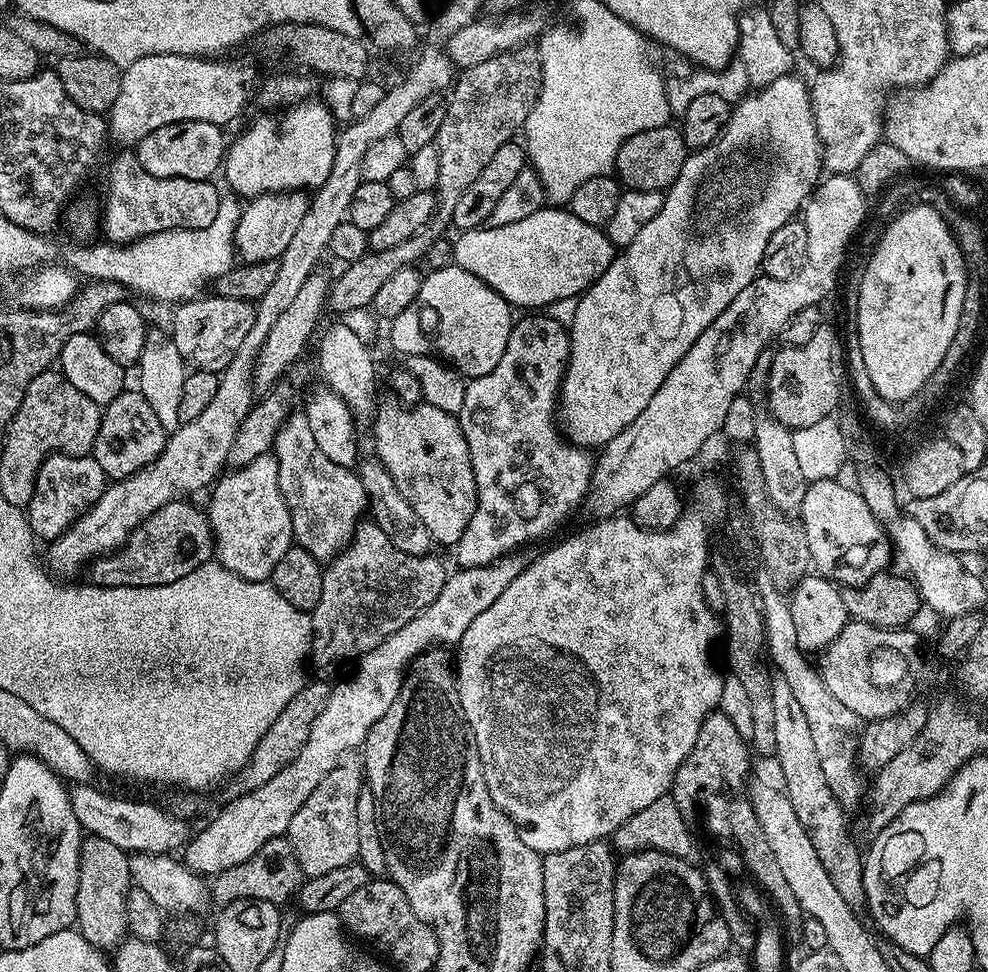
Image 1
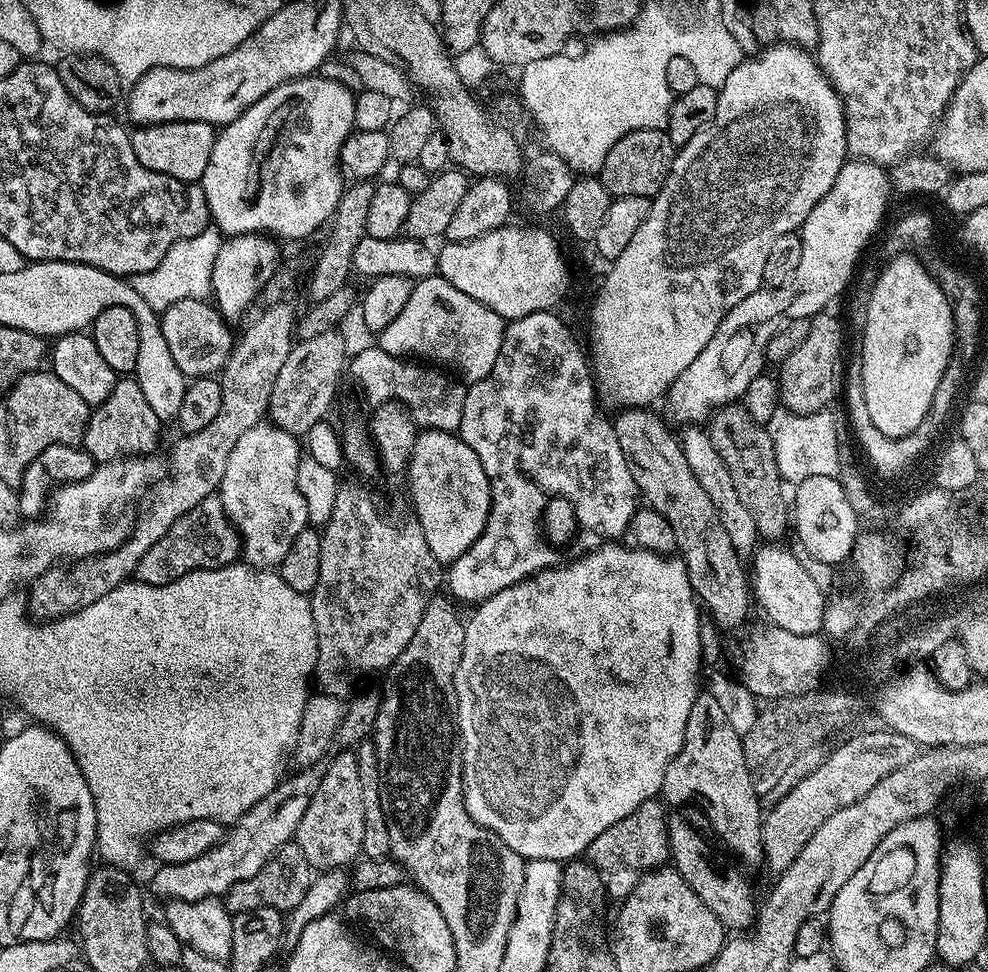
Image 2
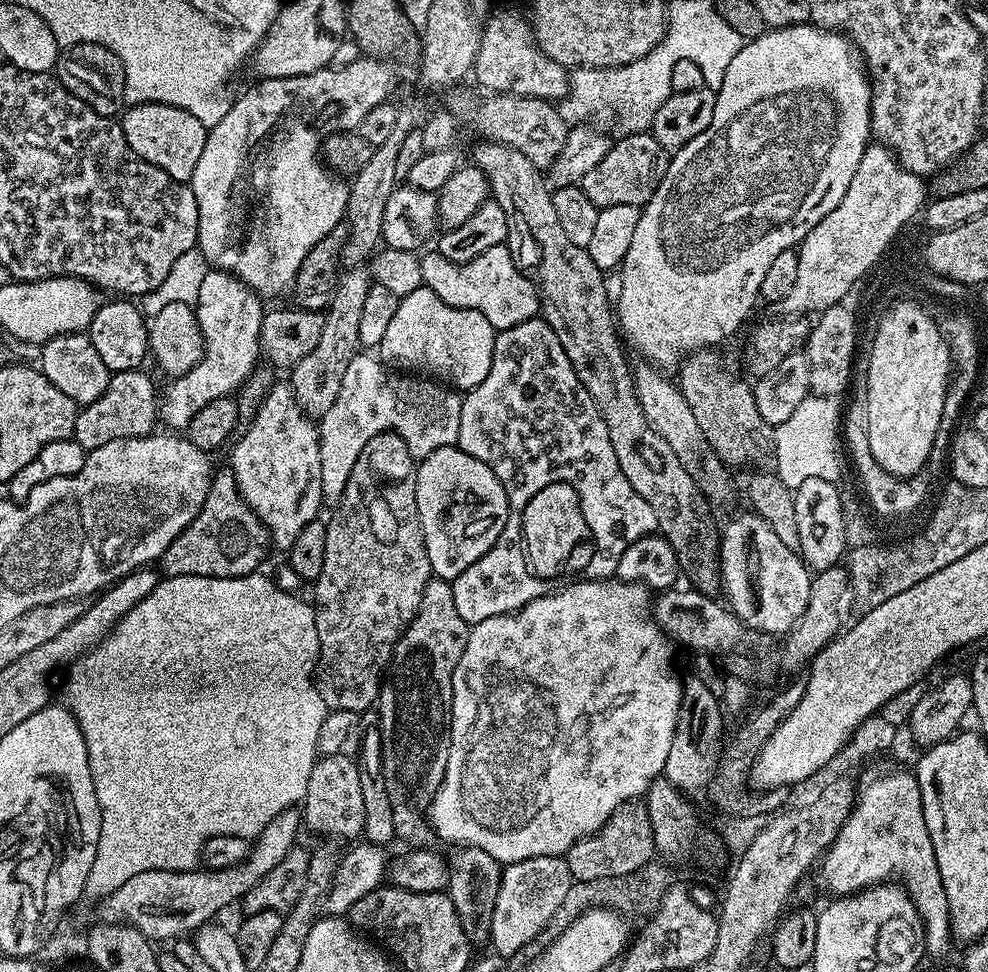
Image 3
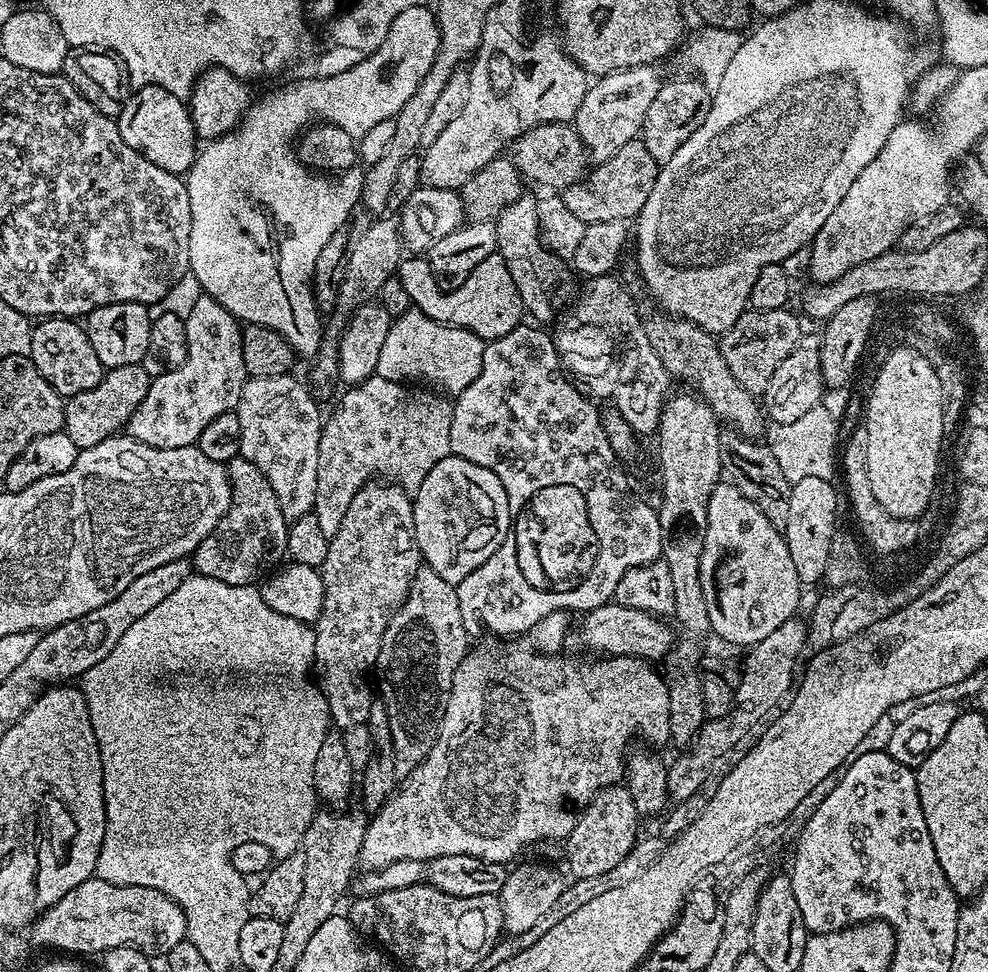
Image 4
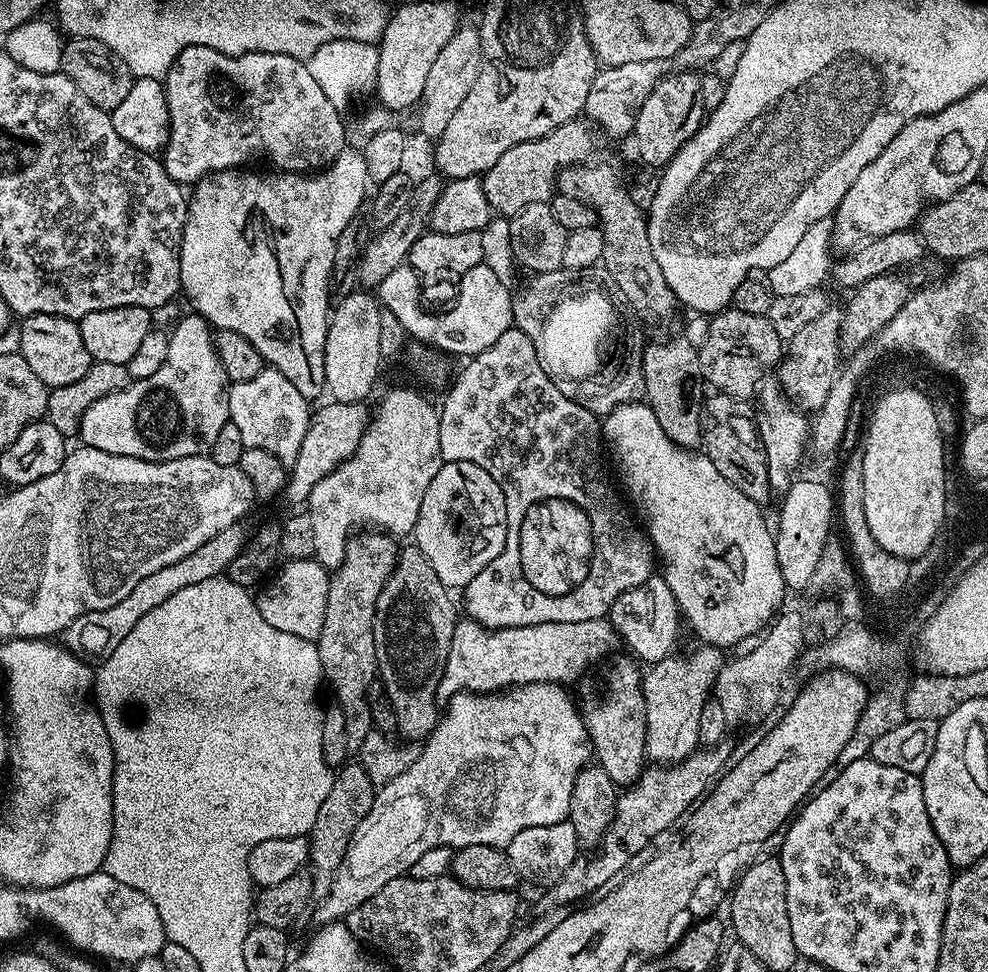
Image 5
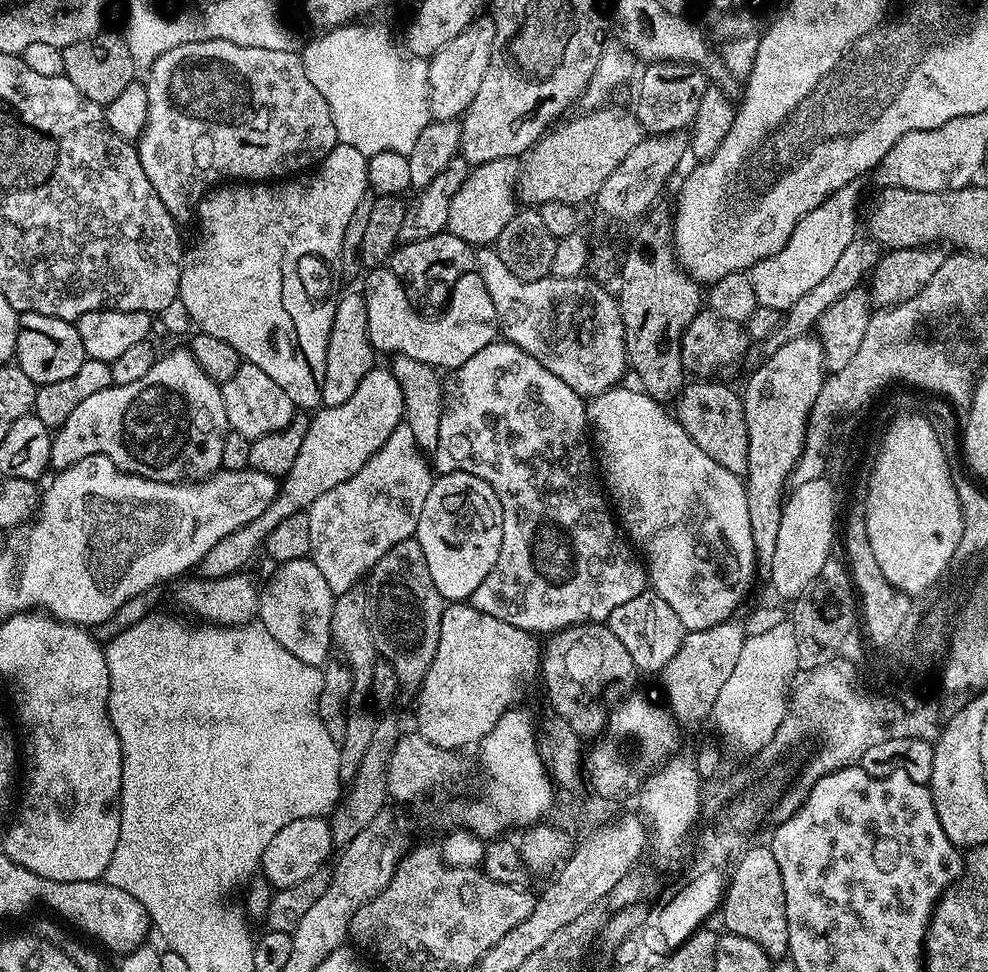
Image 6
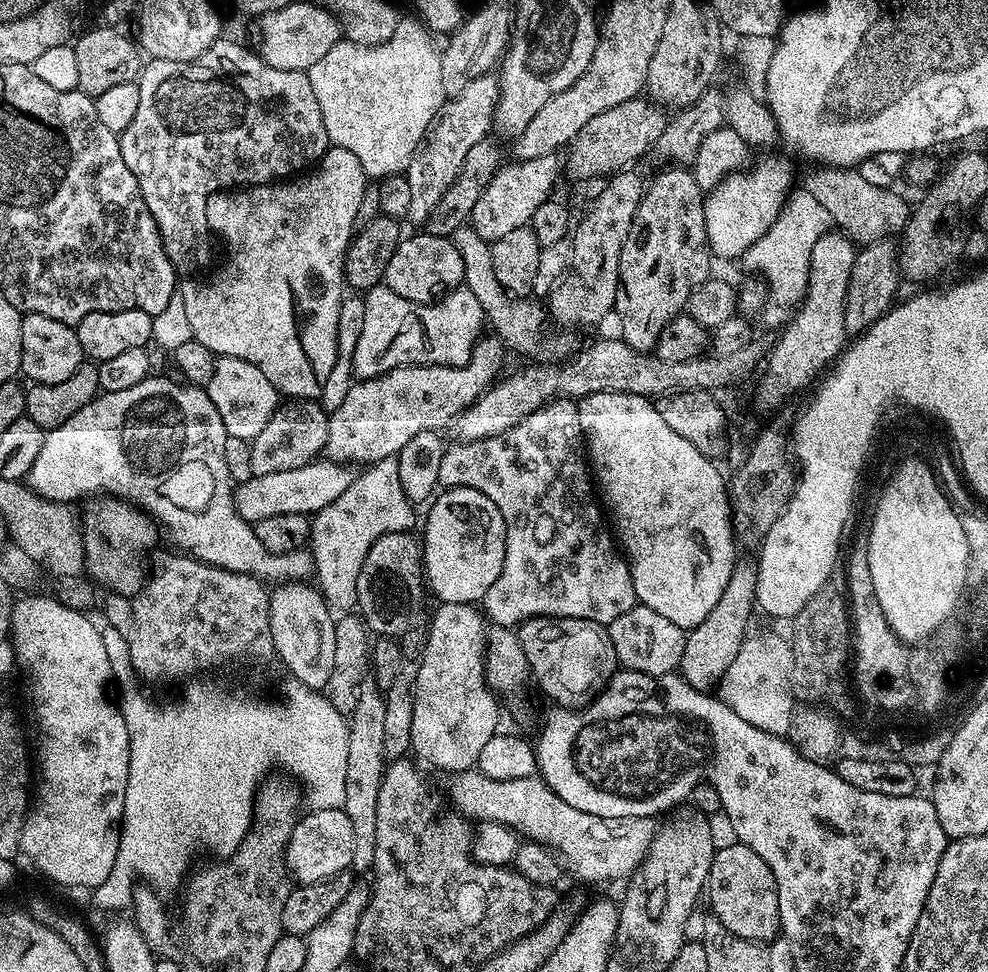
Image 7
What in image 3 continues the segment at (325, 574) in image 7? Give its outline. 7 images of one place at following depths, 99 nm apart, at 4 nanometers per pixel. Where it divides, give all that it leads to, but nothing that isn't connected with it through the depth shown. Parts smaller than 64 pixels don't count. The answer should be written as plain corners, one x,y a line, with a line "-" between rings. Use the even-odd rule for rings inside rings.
357,354
350,362
350,366
346,366
346,374
342,377
342,387
338,389
338,398
334,398
334,406
330,406
330,410
326,410
326,414
319,417
318,420
318,431
320,434
320,481
322,482
322,494
325,501
328,502
335,502
339,499
346,488
347,479
350,476
350,472
354,469
354,462
357,461
358,454
362,453
362,448
376,435
382,435
384,432
393,432
399,435
405,440
405,444
409,448
409,454
413,456
416,462
425,460
427,456
434,454
434,450
451,448
458,441
458,426
462,426
462,396
459,391
453,390
451,387
445,386
432,378
421,378
416,374
401,374
385,364
383,359
376,357
375,360
372,356
375,355

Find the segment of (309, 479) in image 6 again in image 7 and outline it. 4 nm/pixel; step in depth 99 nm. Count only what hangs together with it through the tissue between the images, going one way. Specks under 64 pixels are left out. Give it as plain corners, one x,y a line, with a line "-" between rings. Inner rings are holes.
495,335
476,341
472,358
463,368
449,364
410,364
383,372
373,380
360,380
342,398
342,406
328,417
323,455
336,464
367,466
396,458
420,431
447,429
456,416
475,403
497,382
506,349

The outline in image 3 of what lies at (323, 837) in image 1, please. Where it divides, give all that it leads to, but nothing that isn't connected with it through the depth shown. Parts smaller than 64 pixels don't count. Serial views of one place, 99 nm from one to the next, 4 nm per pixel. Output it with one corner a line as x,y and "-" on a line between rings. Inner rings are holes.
320,756
312,767
308,789
302,801
302,824
320,836
352,842
364,831
366,810
362,803
362,778
350,756

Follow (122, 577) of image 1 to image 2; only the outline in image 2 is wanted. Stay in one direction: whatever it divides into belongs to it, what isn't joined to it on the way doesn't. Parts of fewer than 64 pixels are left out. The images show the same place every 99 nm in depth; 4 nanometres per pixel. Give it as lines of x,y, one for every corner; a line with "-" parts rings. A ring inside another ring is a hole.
215,494
203,498
200,504
178,517
174,526
170,526
170,530
166,530
166,534
162,534
146,554
142,554
134,576
142,584
169,584
194,570
237,563
241,556
240,533
228,521
219,495

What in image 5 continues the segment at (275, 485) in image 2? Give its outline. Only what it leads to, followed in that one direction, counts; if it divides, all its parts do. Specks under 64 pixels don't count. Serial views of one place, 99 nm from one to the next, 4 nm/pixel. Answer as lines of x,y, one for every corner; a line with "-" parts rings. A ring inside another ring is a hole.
265,366
258,374
254,374
254,378
229,387
228,419
234,426
238,426
238,430
242,430
242,442
245,448
261,448
274,454
274,458
278,458
281,465
290,466
298,458
302,438
306,438
310,419
310,401
302,398
302,394
298,394
298,390
290,382
290,378
286,378
286,374
282,374
277,368

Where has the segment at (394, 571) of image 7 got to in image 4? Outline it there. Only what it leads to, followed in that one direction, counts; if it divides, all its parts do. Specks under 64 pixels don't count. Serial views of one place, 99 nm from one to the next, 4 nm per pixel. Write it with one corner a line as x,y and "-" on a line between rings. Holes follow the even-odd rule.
422,566
414,574
412,579
412,585
408,591
408,596
402,601
400,607
388,617
388,625
386,630
382,634
382,646
380,647
380,653
376,659
375,671
380,672
380,688
378,684
378,696
383,700
386,706
386,714
388,715
388,721
390,722
390,738
392,739
392,745
394,746
394,762
396,763
396,775
403,778
408,775
409,772
413,772
418,765
428,757
428,751
434,746
436,741
436,735
440,732
440,719
444,717
444,704
448,701
448,695
450,694
450,686
452,685
452,679
454,678
454,670
458,670
458,666
464,660
465,656
470,651
470,633
466,630
466,626
462,622
462,610
458,610
458,594
456,593
456,585
446,582
446,578
442,578
439,574
434,574
434,570
427,566

